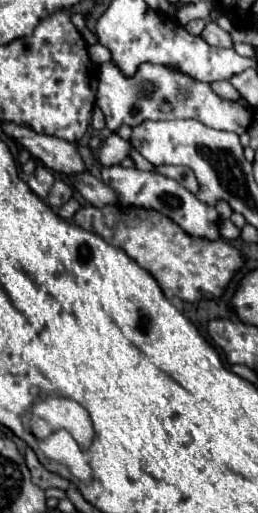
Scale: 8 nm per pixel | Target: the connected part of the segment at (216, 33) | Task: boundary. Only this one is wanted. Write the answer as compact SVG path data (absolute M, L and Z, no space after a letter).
M207 23L205 29L203 29L203 33L201 33L201 37L203 37L209 45L215 45L215 47L231 47L231 45L233 45L229 33L223 31L223 29L219 29L215 23Z

